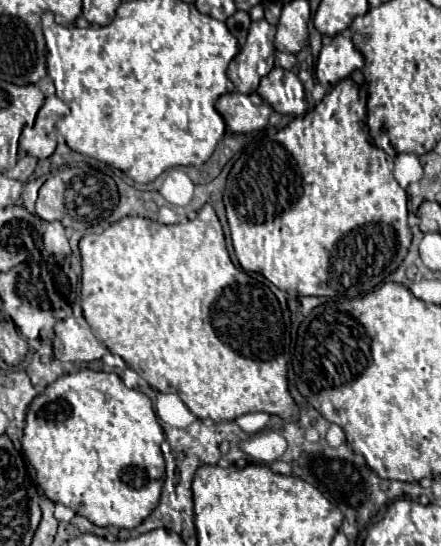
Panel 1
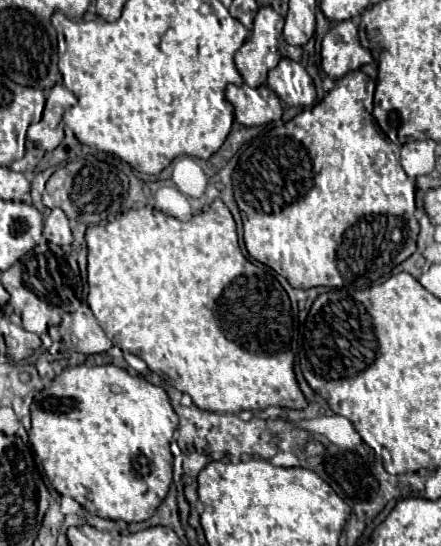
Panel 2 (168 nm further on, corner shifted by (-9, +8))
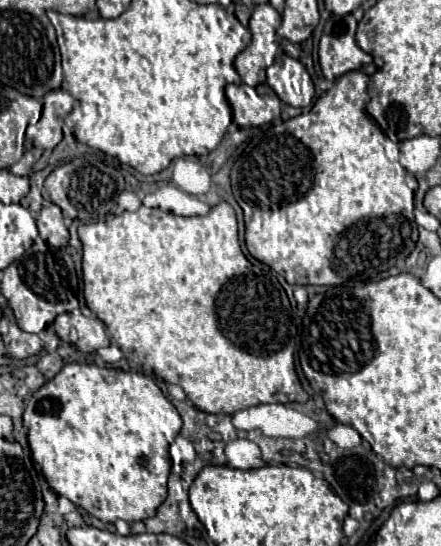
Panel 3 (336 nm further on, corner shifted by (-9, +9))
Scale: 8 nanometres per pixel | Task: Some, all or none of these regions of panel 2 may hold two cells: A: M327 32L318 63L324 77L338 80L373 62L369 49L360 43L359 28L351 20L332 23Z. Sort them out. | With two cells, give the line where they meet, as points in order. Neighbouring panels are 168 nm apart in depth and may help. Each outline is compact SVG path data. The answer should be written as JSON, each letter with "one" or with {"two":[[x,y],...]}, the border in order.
{"A":"one"}

